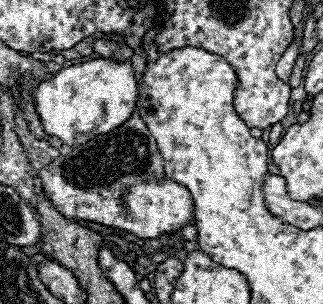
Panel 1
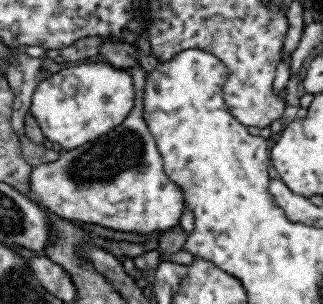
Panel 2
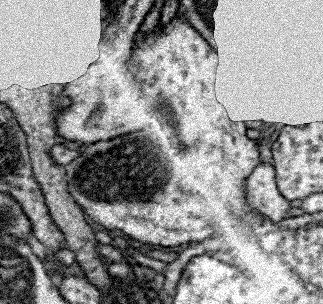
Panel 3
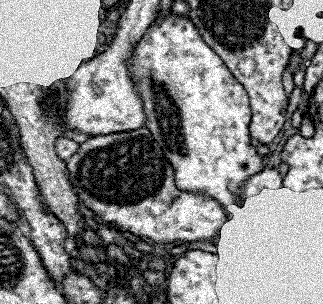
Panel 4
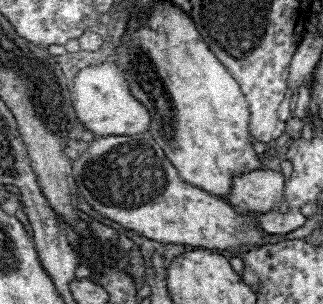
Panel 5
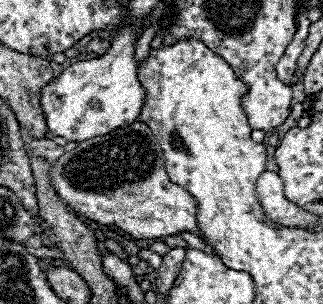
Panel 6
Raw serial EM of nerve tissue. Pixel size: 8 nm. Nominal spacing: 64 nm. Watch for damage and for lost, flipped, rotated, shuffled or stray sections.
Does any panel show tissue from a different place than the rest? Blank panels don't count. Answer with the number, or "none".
none

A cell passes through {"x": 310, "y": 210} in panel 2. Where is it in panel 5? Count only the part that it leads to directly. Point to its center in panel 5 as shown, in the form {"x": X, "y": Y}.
{"x": 261, "y": 191}

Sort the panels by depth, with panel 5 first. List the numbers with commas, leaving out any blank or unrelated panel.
5, 4, 3, 6, 1, 2

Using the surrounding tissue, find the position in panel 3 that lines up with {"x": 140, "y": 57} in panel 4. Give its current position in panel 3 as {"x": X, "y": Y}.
{"x": 134, "y": 52}

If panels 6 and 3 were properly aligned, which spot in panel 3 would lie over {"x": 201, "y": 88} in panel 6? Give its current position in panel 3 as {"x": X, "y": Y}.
{"x": 196, "y": 82}

